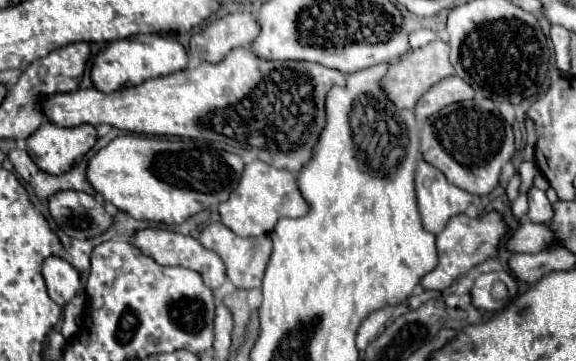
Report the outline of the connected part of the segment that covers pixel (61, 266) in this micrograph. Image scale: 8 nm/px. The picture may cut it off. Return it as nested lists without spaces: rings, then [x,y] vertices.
[[[50,256],[42,262],[42,276],[46,280],[50,298],[58,306],[66,306],[80,288],[78,270],[60,256]]]

